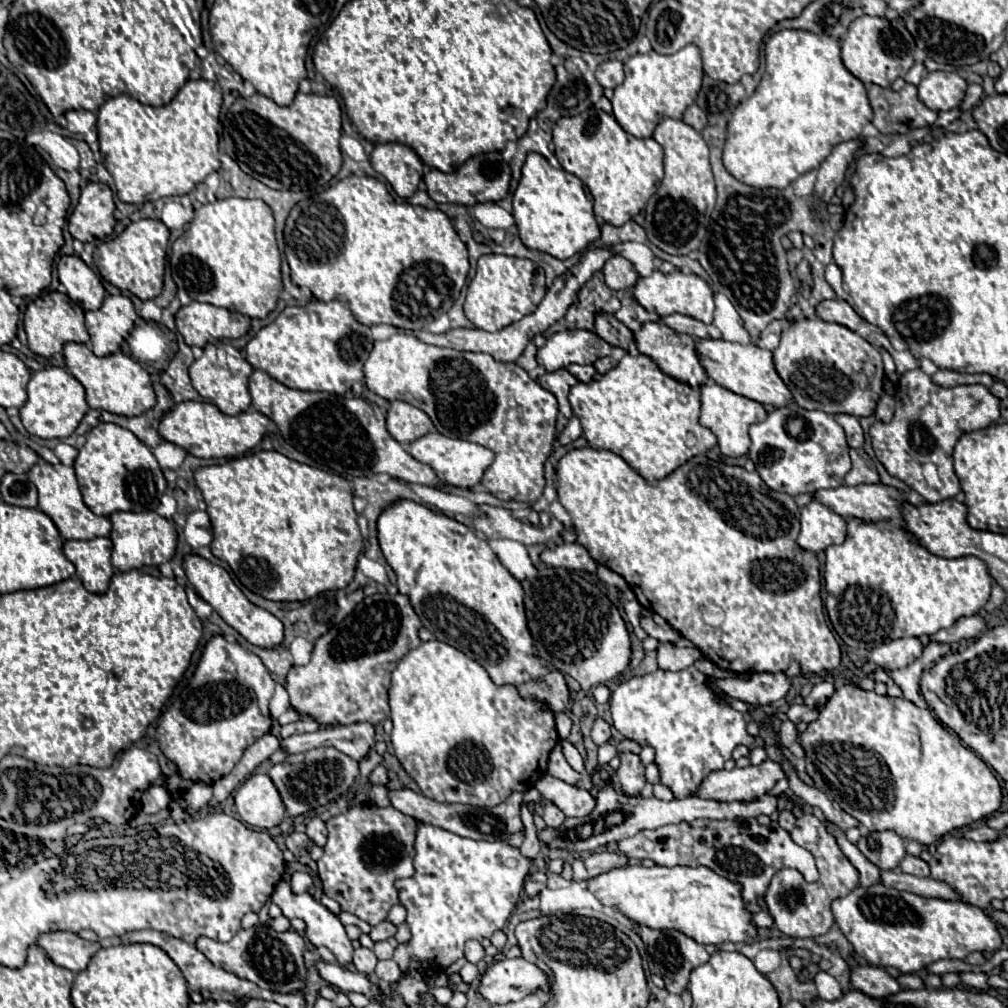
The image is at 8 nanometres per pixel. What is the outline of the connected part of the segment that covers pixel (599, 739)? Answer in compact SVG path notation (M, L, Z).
M597 718L593 724L593 730L591 730L591 738L597 746L605 744L611 738L611 726L603 718Z

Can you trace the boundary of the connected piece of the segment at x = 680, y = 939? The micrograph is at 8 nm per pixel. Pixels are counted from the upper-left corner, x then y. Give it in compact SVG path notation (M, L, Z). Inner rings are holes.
M639 926L639 930L641 930L639 936L641 936L641 940L643 940L643 944L647 946L647 952L649 952L647 962L649 962L651 974L661 976L665 980L665 988L671 994L681 994L687 988L691 970L709 960L705 946L697 944L693 938L689 938L689 936L685 936L683 932L677 932L677 930L653 930L653 928L645 928L645 926Z

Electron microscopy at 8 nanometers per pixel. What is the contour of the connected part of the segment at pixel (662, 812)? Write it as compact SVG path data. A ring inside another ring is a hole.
M605 780L605 786L597 794L595 810L585 818L565 818L559 828L545 828L539 834L543 844L551 844L555 848L565 848L573 852L595 850L609 842L619 842L623 838L635 836L645 828L659 828L665 824L681 824L691 822L693 818L713 818L713 820L731 820L741 816L741 802L719 802L719 800L701 800L697 796L687 796L683 800L657 800L657 798L627 798L613 790L611 780Z

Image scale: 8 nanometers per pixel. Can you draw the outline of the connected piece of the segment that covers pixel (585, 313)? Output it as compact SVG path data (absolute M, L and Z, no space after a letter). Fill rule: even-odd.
M595 272L593 278L581 286L577 292L575 302L569 306L567 314L551 326L545 334L553 334L559 330L569 330L569 328L581 328L581 330L595 330L595 314L605 312L605 314L615 314L621 308L619 298L611 288L607 288L603 280L603 272Z

